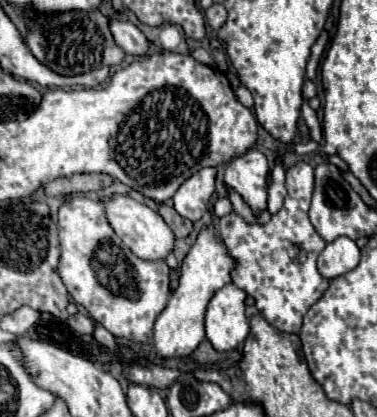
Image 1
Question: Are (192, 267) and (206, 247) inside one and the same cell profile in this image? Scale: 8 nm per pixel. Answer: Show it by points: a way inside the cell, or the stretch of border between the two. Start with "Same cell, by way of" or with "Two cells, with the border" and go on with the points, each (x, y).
Same cell, by way of (200, 258)

